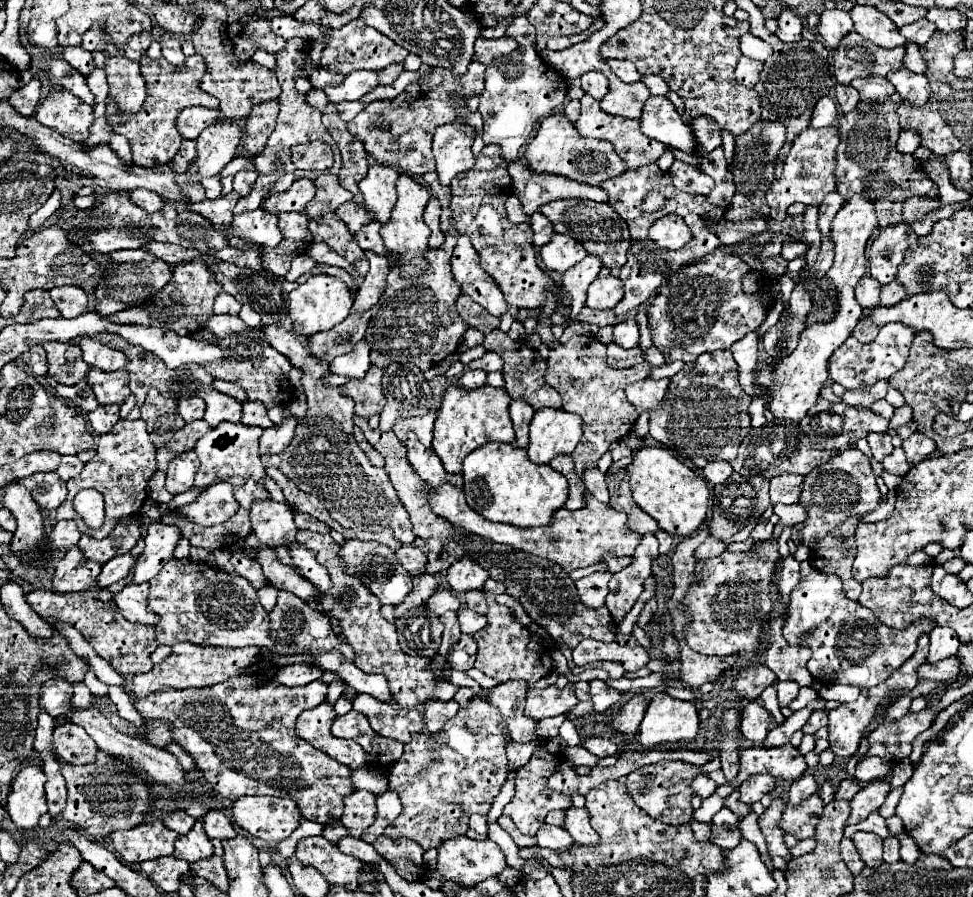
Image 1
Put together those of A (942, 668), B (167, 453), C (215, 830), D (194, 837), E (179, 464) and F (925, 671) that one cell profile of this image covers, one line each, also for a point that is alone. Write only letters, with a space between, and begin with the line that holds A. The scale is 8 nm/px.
A F
B
C
D
E

